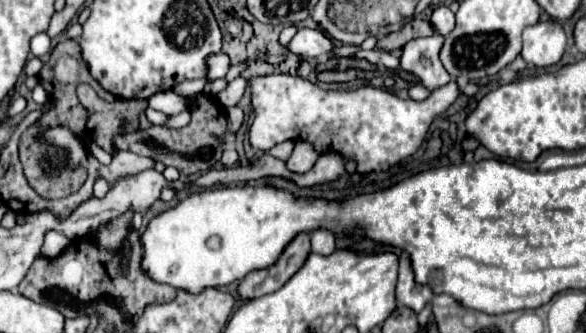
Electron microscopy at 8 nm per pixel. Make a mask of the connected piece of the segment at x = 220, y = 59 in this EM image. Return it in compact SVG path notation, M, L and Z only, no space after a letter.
M217 52L217 54L209 56L209 60L205 60L205 66L207 66L205 80L207 82L213 82L217 78L225 78L231 62L229 62L229 56L225 52Z

